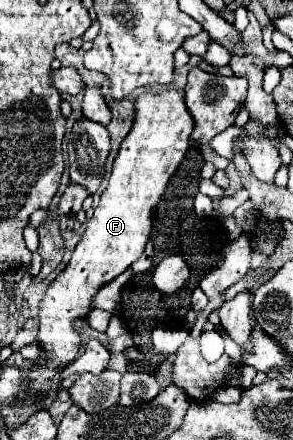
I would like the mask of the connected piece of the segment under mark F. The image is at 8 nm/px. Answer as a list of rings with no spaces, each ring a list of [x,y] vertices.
[[[167,87],[159,89],[157,93],[147,91],[141,93],[133,105],[133,127],[121,141],[107,189],[103,191],[81,241],[73,249],[71,261],[67,263],[65,271],[61,271],[59,277],[51,283],[41,301],[41,327],[37,341],[43,347],[43,363],[35,365],[27,375],[31,379],[33,391],[47,391],[55,371],[77,357],[81,337],[73,331],[73,319],[87,317],[87,311],[91,309],[91,297],[97,293],[97,289],[121,275],[143,255],[151,233],[151,211],[159,203],[169,177],[175,173],[187,153],[195,121],[187,111],[183,91]]]

